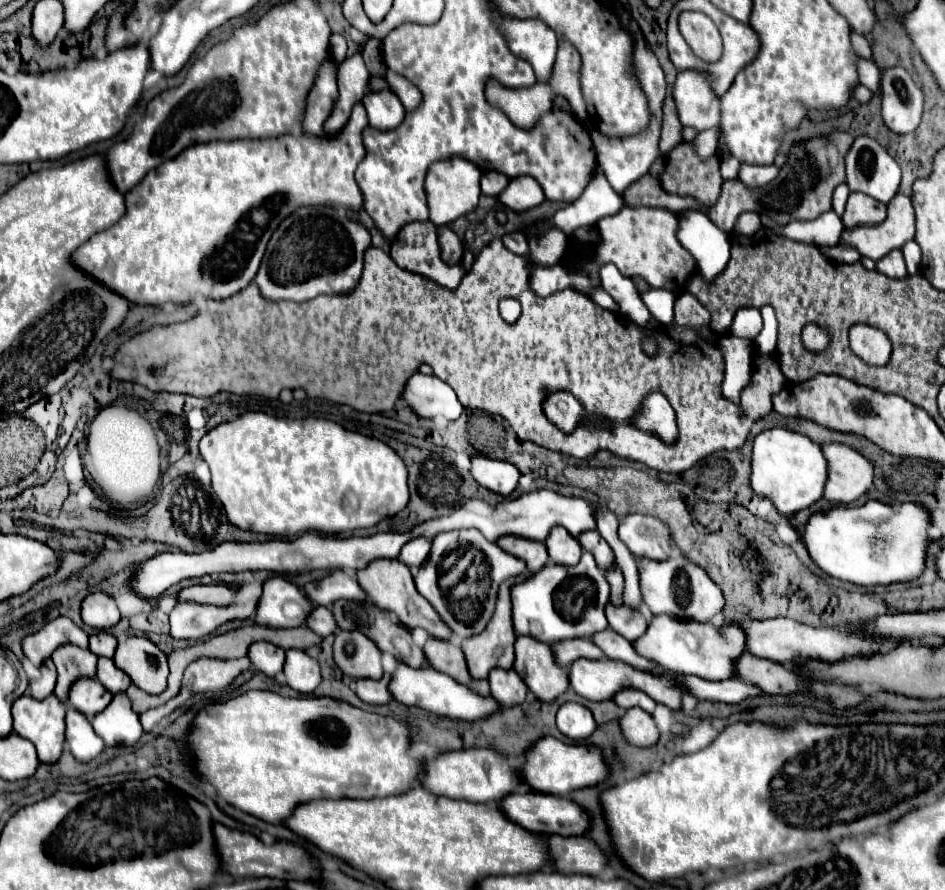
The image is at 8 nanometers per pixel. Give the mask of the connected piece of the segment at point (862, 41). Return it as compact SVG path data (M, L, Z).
M852 32L852 46L854 46L858 56L862 56L866 60L872 60L872 50L870 50L870 44L868 44L868 40L864 36Z

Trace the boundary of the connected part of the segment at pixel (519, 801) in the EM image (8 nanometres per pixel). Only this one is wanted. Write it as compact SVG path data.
M518 788L518 792L514 792L514 796L506 796L506 800L498 802L498 808L502 808L502 812L506 812L506 816L510 816L510 820L514 820L514 824L522 824L522 828L526 828L528 832L538 832L538 834L546 834L546 836L548 834L580 836L590 826L588 816L572 800L556 798L550 794L540 794L540 792L532 792L532 790L524 790L524 788Z

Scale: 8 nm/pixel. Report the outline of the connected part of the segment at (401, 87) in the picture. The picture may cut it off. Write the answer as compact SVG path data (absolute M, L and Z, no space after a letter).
M386 72L386 82L390 86L390 90L400 98L402 106L406 112L414 110L420 102L422 102L422 94L416 86L412 86L404 76L398 76L396 72Z

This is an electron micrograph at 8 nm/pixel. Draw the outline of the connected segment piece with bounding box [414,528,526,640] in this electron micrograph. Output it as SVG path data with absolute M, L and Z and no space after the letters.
M452 530L440 532L432 542L428 560L414 576L418 592L436 608L440 618L454 630L458 640L478 634L486 628L494 614L498 586L512 576L526 570L526 564L498 548L496 542L486 540L478 530Z

